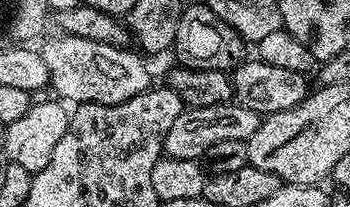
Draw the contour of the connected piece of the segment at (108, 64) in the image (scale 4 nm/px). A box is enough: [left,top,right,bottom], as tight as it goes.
[41,34,152,106]

